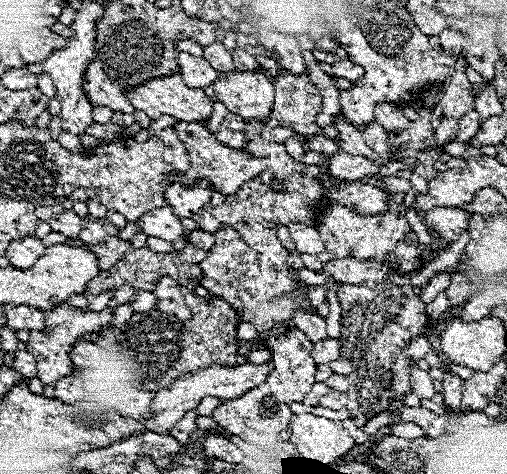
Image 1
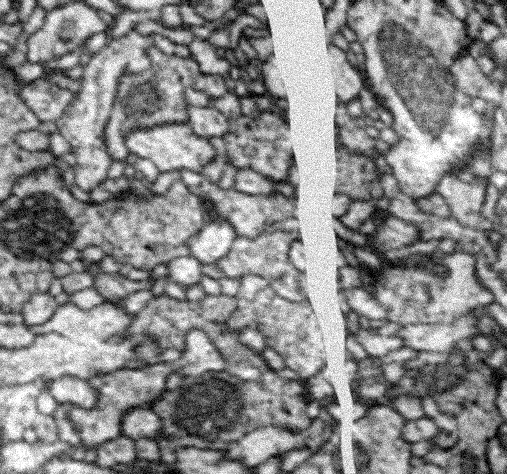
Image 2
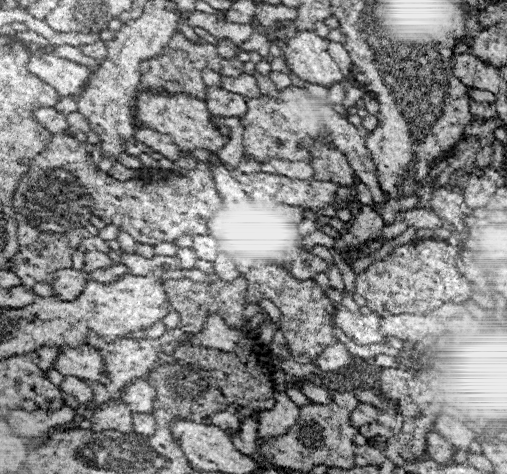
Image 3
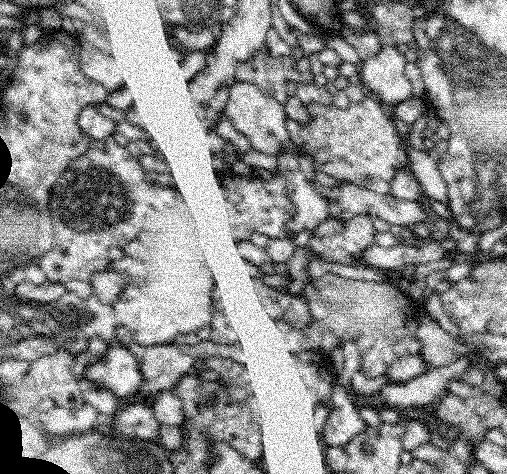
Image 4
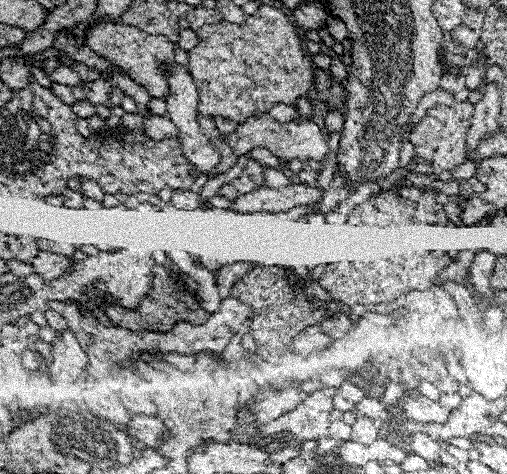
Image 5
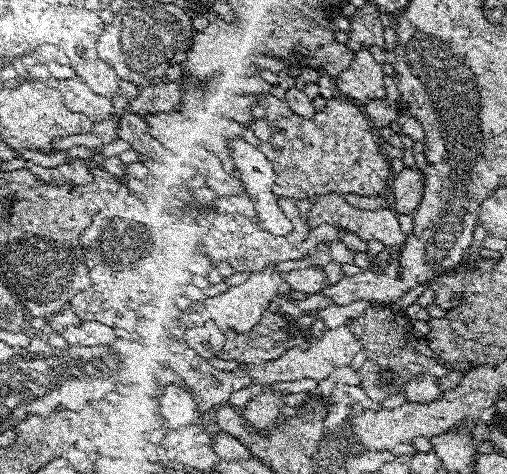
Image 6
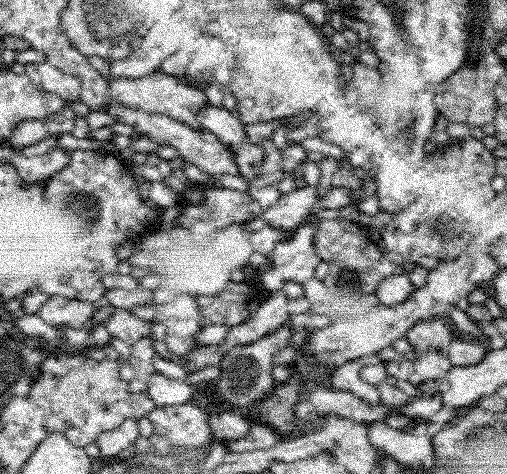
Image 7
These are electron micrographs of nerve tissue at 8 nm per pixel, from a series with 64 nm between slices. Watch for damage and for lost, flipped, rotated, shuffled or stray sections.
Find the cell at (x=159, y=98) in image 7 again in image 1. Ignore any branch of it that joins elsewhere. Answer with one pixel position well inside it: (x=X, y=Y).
(x=168, y=96)

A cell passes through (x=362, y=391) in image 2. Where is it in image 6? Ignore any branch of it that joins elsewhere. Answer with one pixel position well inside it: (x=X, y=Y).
(x=420, y=390)

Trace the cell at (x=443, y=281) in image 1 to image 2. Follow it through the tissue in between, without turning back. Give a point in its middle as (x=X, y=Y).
(x=496, y=360)

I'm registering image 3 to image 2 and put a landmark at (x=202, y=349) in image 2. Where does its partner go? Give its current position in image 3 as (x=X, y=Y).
(x=215, y=330)

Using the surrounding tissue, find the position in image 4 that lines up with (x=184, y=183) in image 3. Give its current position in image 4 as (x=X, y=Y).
(x=261, y=186)

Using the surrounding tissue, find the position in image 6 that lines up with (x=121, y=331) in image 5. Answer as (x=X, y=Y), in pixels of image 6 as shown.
(x=228, y=370)

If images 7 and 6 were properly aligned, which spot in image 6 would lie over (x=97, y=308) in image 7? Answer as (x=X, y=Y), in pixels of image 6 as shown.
(x=123, y=337)

